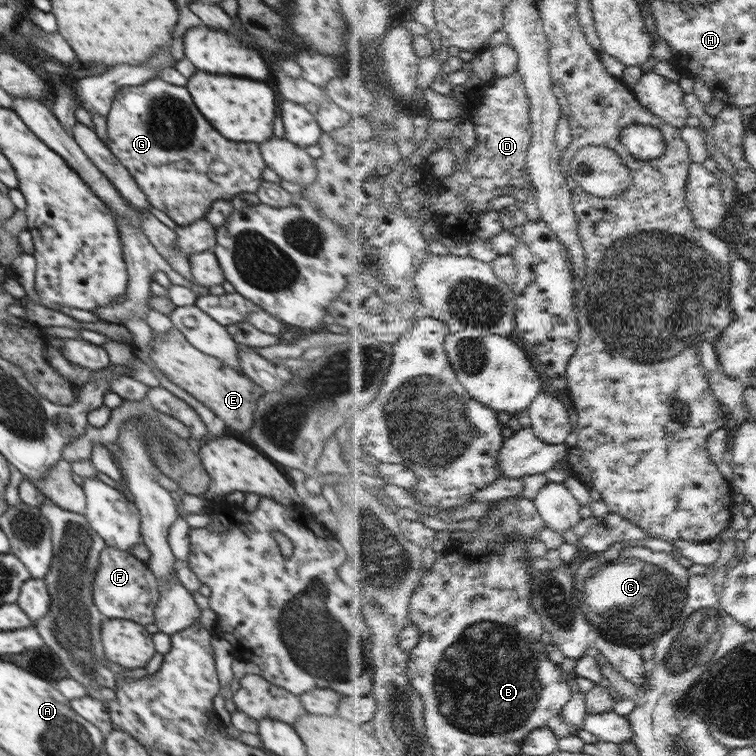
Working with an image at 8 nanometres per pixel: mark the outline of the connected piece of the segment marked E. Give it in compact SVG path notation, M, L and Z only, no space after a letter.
M174 326L161 335L153 331L152 341L148 346L150 346L149 357L152 364L170 382L174 382L206 405L216 417L221 418L226 426L234 431L247 433L250 430L254 424L253 416L257 400L264 393L259 384L226 365L219 358L204 354L192 346L182 332Z

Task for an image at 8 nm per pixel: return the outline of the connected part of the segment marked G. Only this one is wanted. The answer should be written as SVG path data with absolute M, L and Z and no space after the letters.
M159 77L146 82L139 86L124 86L117 94L112 102L112 107L106 116L108 129L108 144L106 145L114 156L129 170L129 173L134 177L137 185L142 189L142 192L147 196L149 204L156 207L158 210L165 212L177 226L186 226L196 222L199 218L203 218L210 210L213 202L217 200L232 201L236 194L240 192L253 192L258 190L263 178L263 170L267 167L258 143L253 142L230 142L226 138L222 138L208 122L206 118L198 112L198 108L194 106L188 90L184 86L174 86L168 82L164 82Z

